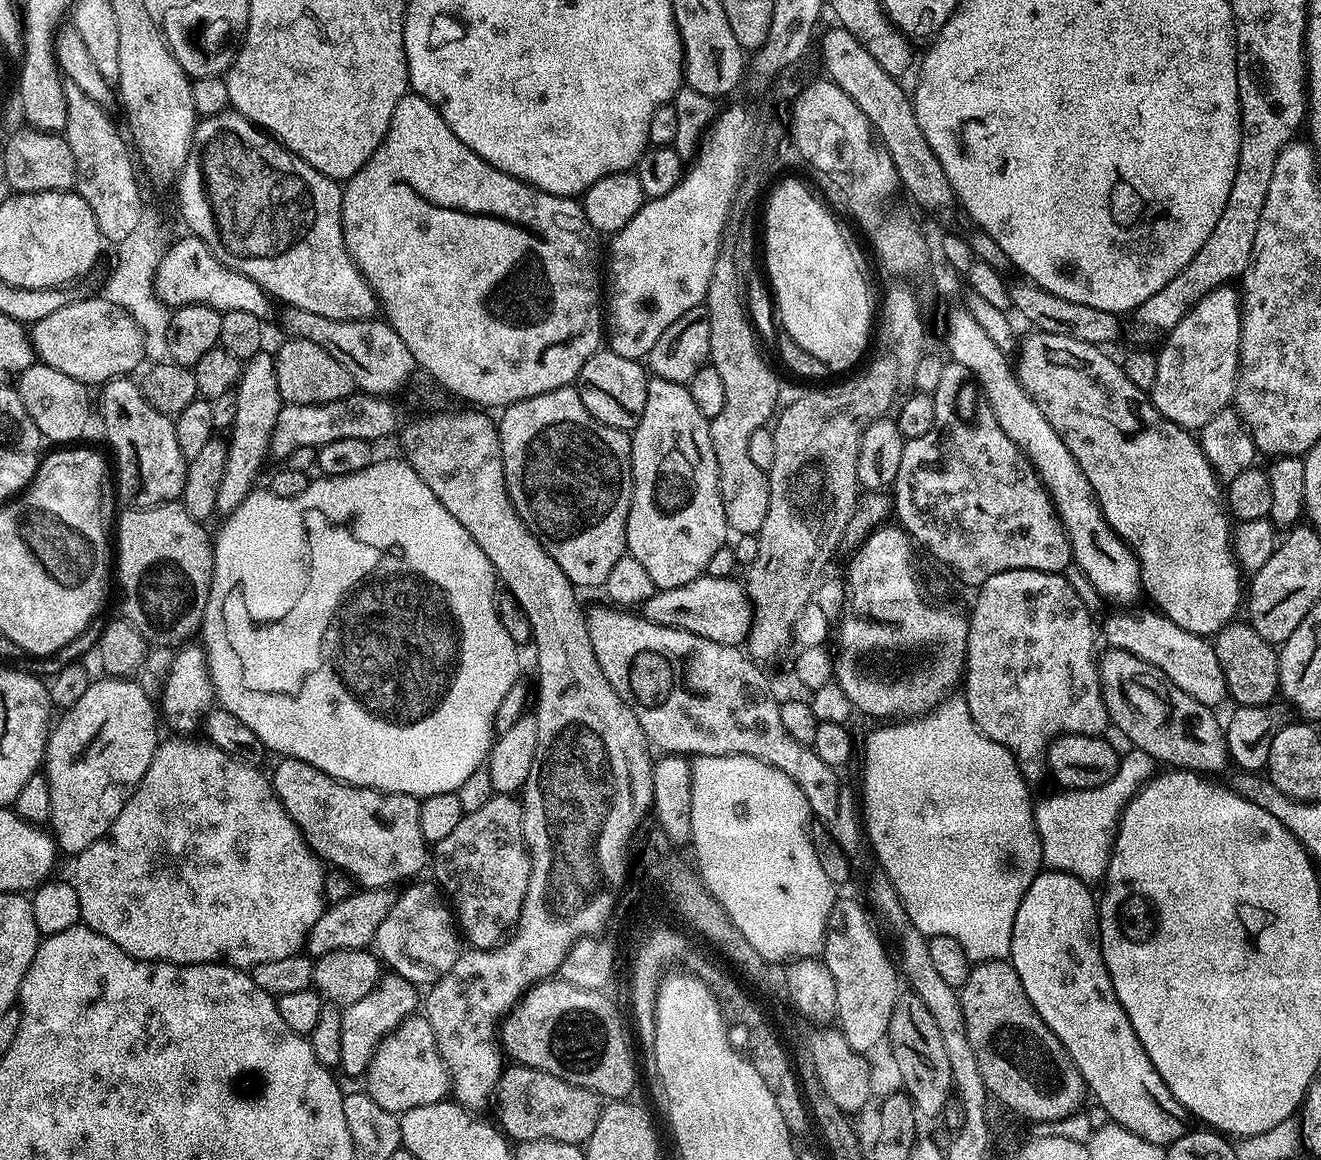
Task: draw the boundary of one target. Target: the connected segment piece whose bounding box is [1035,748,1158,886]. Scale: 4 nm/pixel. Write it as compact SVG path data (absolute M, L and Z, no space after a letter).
M1132 748L1128 753L1126 751L1123 753L1118 770L1114 778L1110 778L1110 782L1097 788L1060 790L1057 791L1057 796L1048 796L1041 804L1037 803L1035 805L1036 832L1040 836L1040 855L1043 863L1051 871L1065 872L1089 886L1095 885L1095 880L1096 883L1103 881L1112 857L1112 843L1116 841L1116 831L1120 829L1120 815L1132 797L1152 779L1157 768L1157 761L1153 760L1150 754Z

